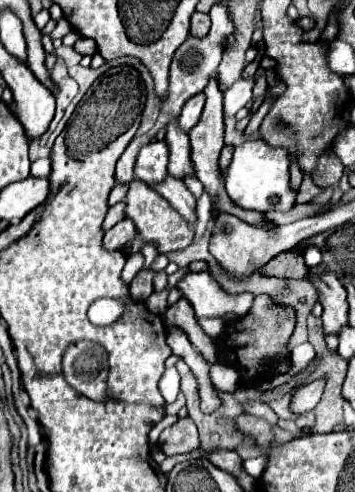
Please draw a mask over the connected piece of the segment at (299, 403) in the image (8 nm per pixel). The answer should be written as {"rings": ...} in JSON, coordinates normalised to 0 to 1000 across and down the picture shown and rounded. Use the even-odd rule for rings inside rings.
{"rings":[[[893,770],[893,774],[876,774],[876,778],[831,791],[825,811],[820,811],[820,835],[831,835],[831,839],[876,835],[899,819],[910,791],[915,791],[915,770]]]}

